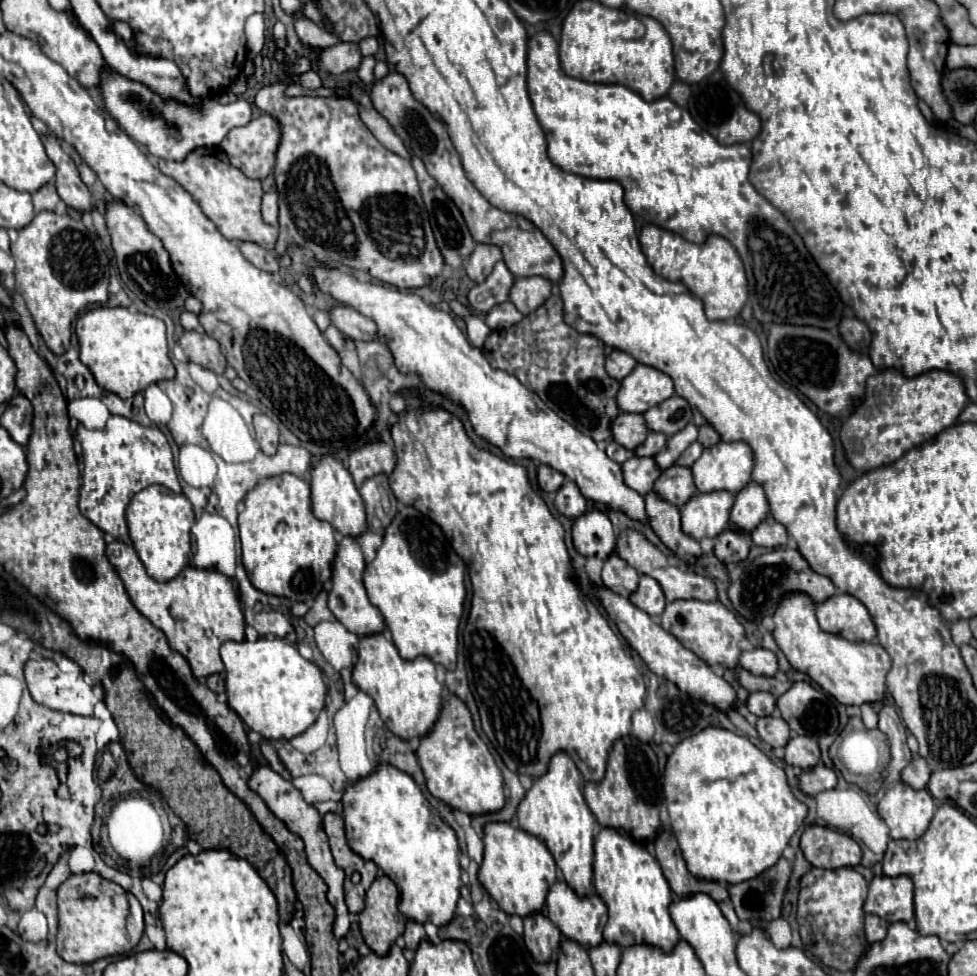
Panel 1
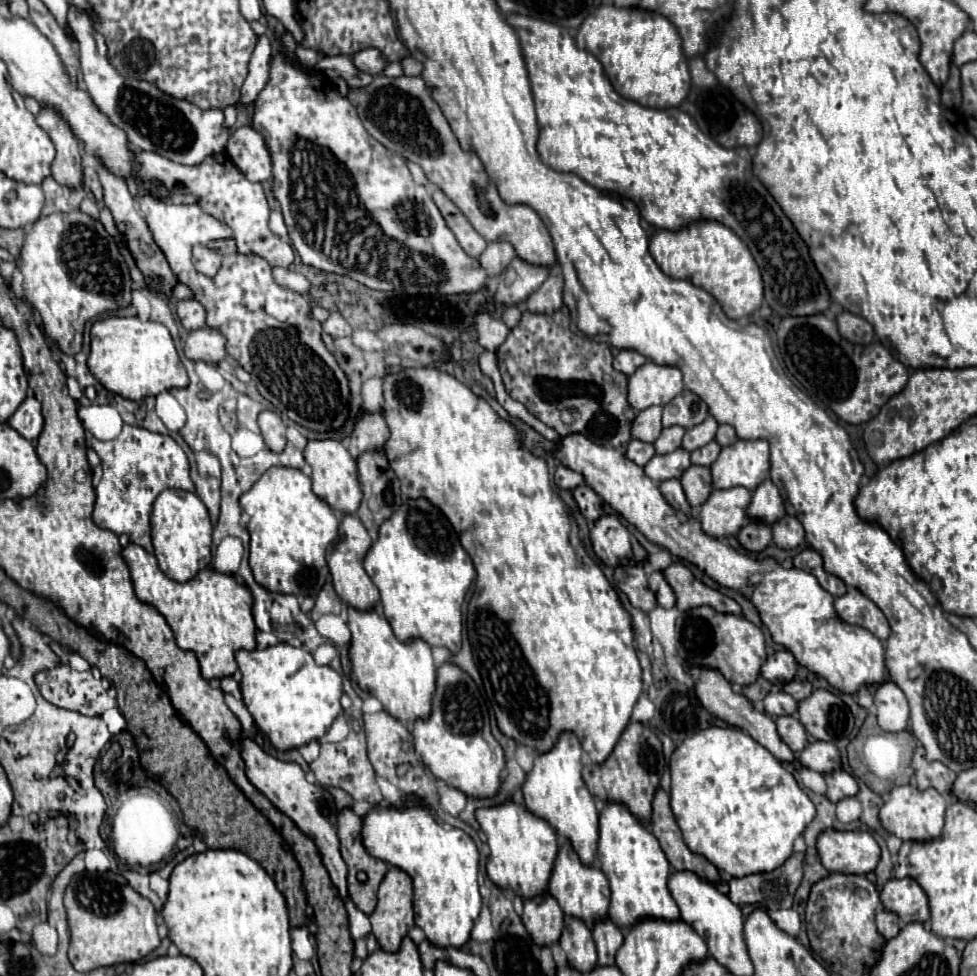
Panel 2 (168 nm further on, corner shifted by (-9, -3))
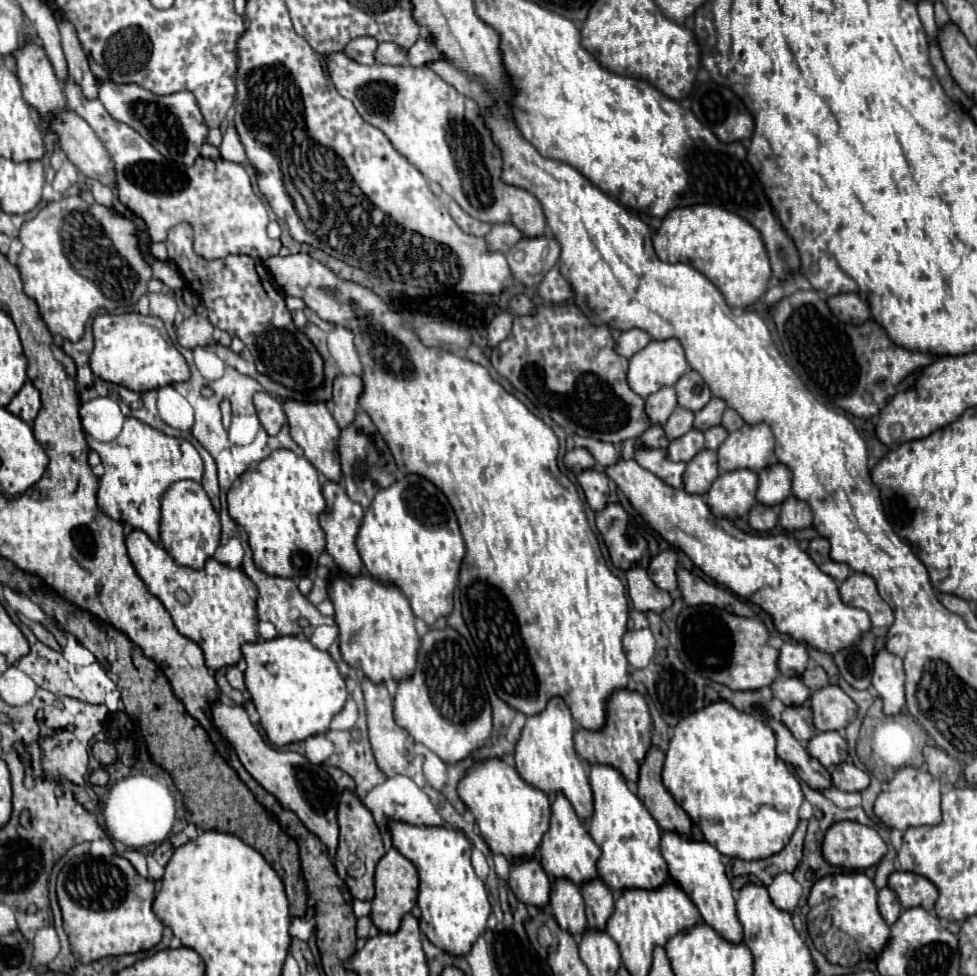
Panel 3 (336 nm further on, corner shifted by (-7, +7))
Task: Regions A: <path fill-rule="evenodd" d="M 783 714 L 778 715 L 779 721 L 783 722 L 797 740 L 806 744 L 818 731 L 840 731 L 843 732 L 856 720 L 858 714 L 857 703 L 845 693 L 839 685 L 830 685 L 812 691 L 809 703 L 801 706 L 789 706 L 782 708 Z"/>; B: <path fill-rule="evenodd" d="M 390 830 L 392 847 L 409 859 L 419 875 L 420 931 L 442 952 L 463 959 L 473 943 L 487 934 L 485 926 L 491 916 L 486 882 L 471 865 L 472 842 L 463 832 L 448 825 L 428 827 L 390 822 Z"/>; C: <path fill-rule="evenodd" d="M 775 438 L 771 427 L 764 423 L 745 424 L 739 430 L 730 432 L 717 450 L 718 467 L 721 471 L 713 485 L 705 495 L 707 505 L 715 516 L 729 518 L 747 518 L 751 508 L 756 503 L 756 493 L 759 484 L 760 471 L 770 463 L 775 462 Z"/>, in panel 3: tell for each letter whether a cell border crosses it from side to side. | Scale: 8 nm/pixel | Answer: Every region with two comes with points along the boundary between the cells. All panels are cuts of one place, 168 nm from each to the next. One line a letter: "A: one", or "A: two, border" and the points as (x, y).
A: two, border (809, 703), (812, 722), (817, 731)
B: one
C: two, border (721, 472), (723, 470), (730, 471), (735, 468), (746, 467), (757, 473)

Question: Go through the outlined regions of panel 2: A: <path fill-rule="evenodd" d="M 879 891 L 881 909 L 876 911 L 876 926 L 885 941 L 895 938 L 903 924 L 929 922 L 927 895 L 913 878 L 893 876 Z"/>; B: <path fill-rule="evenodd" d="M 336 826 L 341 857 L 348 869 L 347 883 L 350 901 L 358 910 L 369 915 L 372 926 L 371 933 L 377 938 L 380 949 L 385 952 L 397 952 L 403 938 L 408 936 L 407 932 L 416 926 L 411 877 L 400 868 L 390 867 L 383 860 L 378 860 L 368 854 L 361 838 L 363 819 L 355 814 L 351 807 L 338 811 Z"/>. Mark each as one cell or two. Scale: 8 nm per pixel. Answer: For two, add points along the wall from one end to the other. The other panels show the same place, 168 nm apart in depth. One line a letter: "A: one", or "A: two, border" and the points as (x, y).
A: two, border (881, 908), (892, 911), (902, 924)
B: two, border (389, 866), (377, 888), (376, 905), (370, 915)

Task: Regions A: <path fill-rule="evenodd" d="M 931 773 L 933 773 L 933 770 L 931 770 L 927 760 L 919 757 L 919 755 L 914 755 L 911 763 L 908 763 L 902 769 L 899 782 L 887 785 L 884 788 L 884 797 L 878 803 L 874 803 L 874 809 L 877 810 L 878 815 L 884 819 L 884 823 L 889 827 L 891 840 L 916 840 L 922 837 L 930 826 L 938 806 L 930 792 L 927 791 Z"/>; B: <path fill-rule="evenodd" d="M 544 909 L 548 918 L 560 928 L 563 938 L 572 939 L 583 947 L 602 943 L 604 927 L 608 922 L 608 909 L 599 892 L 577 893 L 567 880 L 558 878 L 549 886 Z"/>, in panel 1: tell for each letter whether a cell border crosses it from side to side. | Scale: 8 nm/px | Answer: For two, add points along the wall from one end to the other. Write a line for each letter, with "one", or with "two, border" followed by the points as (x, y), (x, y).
A: two, border (899, 780), (915, 789), (926, 788)
B: one

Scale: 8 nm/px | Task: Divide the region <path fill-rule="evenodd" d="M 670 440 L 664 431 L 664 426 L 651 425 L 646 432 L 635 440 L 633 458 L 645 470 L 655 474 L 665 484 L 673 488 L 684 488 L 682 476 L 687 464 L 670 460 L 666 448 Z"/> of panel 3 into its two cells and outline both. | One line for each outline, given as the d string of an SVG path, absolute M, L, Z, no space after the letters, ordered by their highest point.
M651 425L646 432L635 440L635 445L647 446L648 448L667 448L670 440L664 431L664 426Z
M634 446L633 458L645 470L655 474L665 484L673 488L684 488L682 476L687 464L670 460L666 448L648 448L647 446Z

